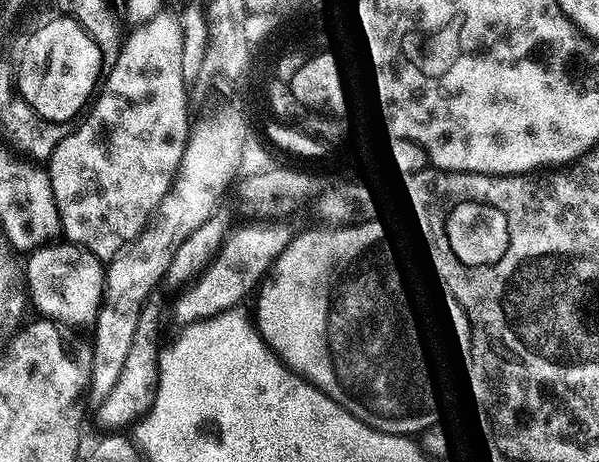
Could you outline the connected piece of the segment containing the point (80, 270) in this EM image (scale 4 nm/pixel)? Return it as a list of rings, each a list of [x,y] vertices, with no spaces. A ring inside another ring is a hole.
[[[49,241],[35,246],[28,252],[23,263],[23,279],[27,284],[27,295],[38,307],[40,314],[58,324],[92,324],[101,305],[105,287],[106,268],[102,260],[96,259],[90,251],[83,251],[68,241]]]

